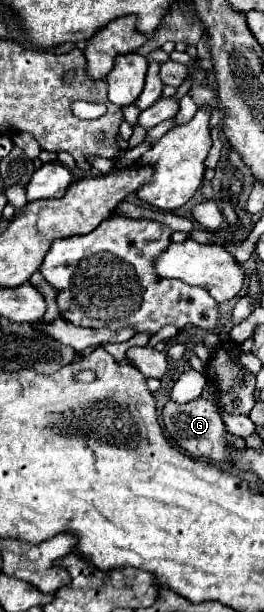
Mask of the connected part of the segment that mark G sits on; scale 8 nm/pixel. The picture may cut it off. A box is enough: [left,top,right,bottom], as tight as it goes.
[162,399,230,461]

